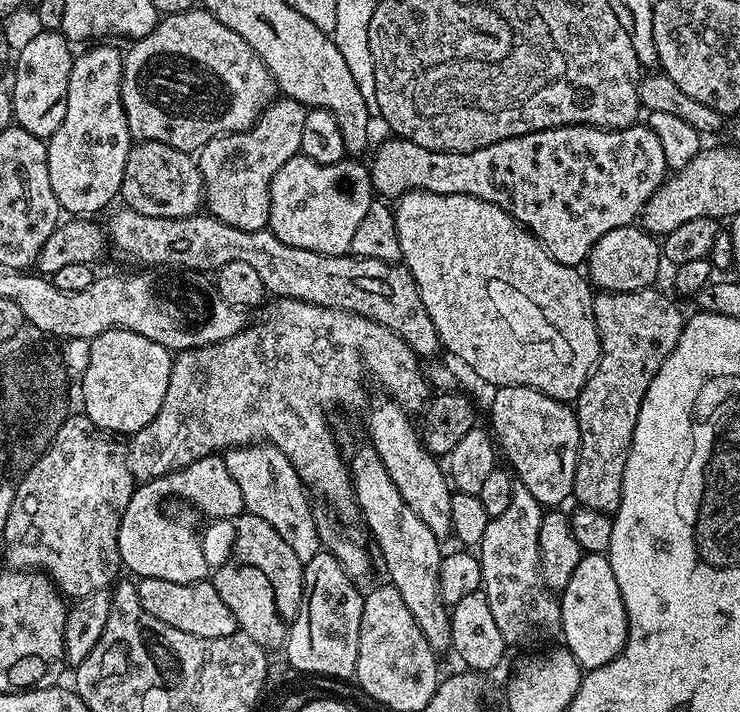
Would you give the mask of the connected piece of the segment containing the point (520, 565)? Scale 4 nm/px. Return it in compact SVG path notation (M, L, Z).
M516 482L509 508L501 516L489 519L486 534L482 534L478 545L486 602L490 602L490 611L494 613L494 622L498 622L498 630L502 630L505 645L524 648L520 650L547 645L552 642L547 640L561 635L557 593L544 587L540 573L538 530L542 530L544 514L545 509L538 498L534 498L526 486Z

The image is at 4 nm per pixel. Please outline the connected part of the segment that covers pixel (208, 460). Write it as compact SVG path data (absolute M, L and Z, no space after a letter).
M213 454L198 458L198 462L190 462L190 466L180 468L176 472L171 472L165 476L159 476L153 480L143 481L143 483L141 483L139 487L133 491L132 497L130 498L130 506L126 506L126 514L122 514L122 526L118 530L118 550L120 551L120 563L125 569L127 569L127 571L129 568L129 570L133 572L131 575L136 578L163 578L165 582L182 582L183 584L193 584L199 580L208 580L210 576L210 568L208 572L208 556L206 553L204 553L204 544L199 540L198 537L196 537L195 530L192 529L190 525L183 524L182 521L175 520L175 518L172 516L167 516L167 514L160 509L160 503L162 503L163 500L170 499L171 496L177 496L178 499L185 500L185 502L188 504L193 504L193 506L196 507L202 515L213 516L213 518L216 520L229 519L228 521L231 521L233 518L241 515L241 513L244 512L242 490L238 490L238 482L234 482L234 478L230 478L230 470L226 470L226 462L224 461L223 455Z

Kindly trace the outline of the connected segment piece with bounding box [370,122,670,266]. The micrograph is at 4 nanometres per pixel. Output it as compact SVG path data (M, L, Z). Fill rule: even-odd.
M640 122L628 128L592 128L588 124L548 128L545 132L531 132L494 142L494 146L473 152L426 150L426 146L418 146L409 140L391 139L382 141L380 149L371 153L372 186L377 197L399 198L407 192L418 191L482 198L506 210L506 214L523 224L555 260L573 266L587 261L594 242L598 242L606 230L633 223L670 172L658 134Z

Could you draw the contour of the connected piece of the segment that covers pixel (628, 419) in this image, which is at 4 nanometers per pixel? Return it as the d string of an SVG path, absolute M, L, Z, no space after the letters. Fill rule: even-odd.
M655 287L643 288L637 292L601 292L597 291L592 298L592 309L594 310L594 318L596 319L596 329L600 335L600 361L596 367L592 369L588 375L586 386L581 390L580 396L574 401L574 411L576 413L576 421L578 422L578 430L580 431L580 457L576 463L576 473L574 474L574 486L572 487L572 496L575 503L581 508L589 508L590 510L602 510L603 512L614 514L620 508L620 499L622 498L622 478L626 470L626 458L628 451L632 445L634 438L634 426L638 422L638 410L642 398L646 398L646 390L650 386L650 382L654 378L654 374L658 374L658 370L662 366L662 362L672 353L674 346L678 346L678 338L684 329L686 319L685 313L680 313L680 308L668 296L656 292Z

